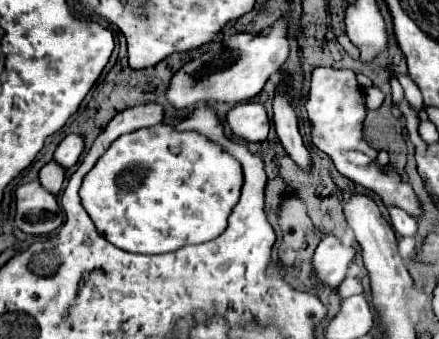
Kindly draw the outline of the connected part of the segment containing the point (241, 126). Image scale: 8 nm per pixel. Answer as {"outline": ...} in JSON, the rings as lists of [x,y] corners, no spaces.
{"outline":[[[239,104],[227,112],[225,120],[231,134],[247,142],[263,142],[269,134],[269,118],[263,104]]]}

